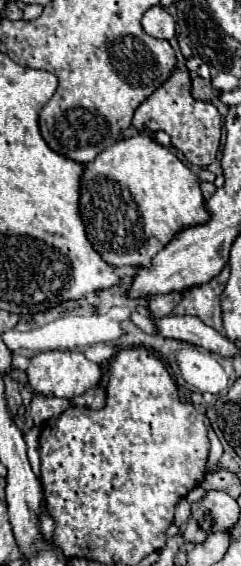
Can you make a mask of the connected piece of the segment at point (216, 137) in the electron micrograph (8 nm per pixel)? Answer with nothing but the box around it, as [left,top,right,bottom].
[132,68,220,166]

